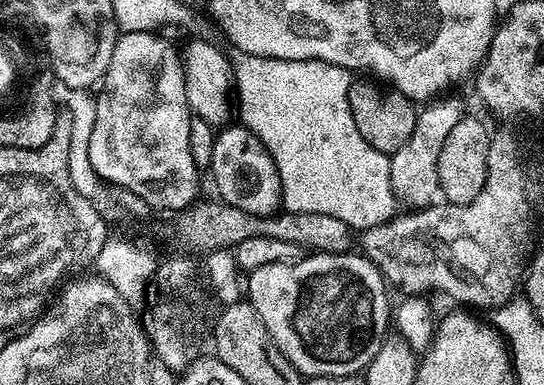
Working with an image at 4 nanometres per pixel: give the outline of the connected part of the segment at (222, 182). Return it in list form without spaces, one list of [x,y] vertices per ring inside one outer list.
[[[243,125],[225,126],[216,136],[211,153],[209,172],[212,173],[217,196],[224,204],[237,207],[258,217],[273,216],[283,204],[281,175],[265,145]]]

